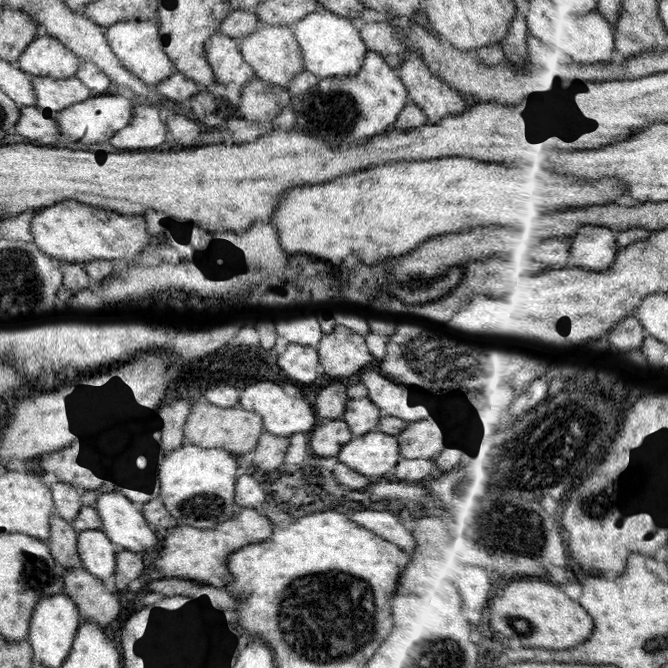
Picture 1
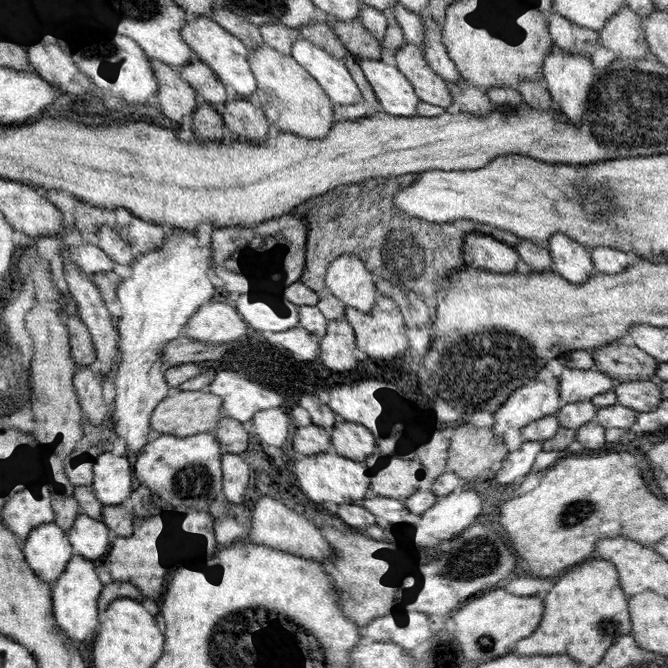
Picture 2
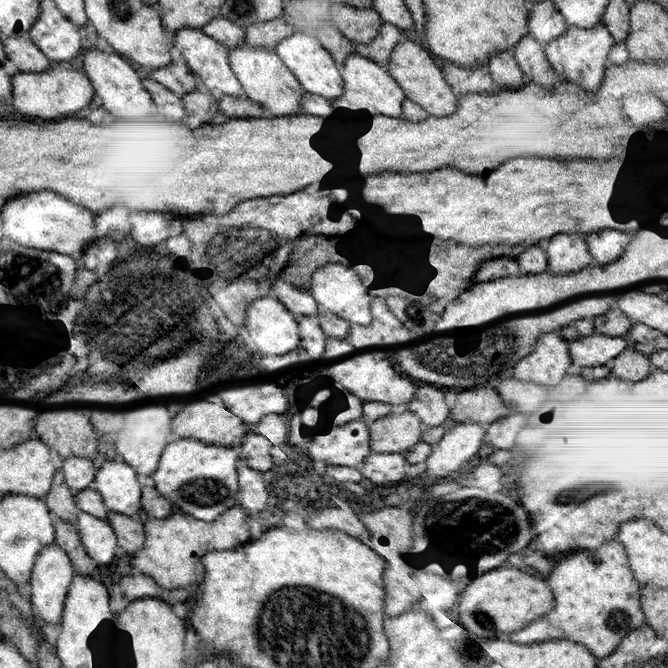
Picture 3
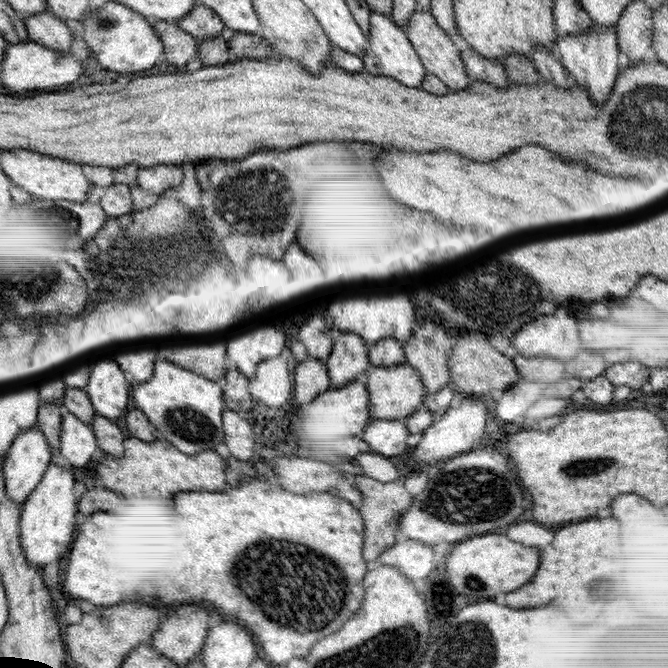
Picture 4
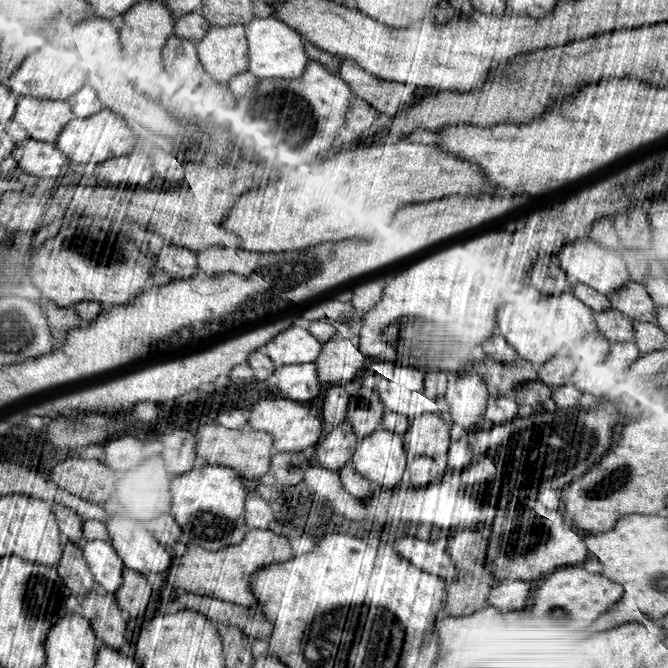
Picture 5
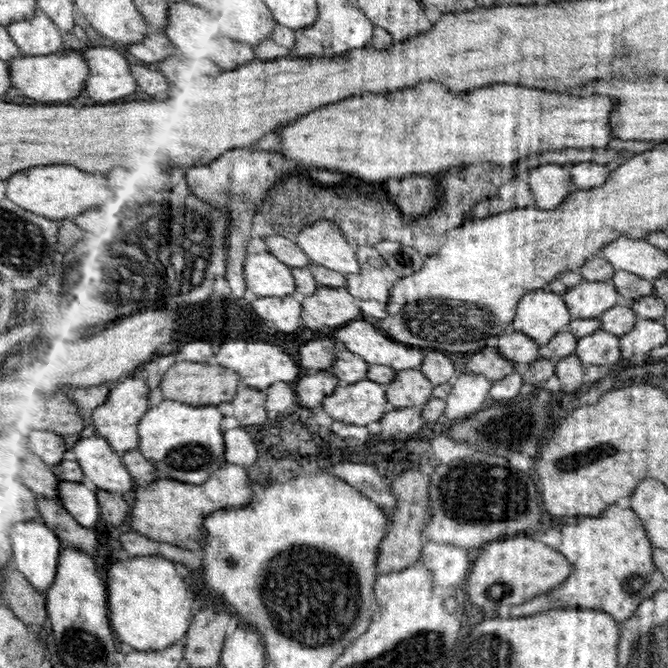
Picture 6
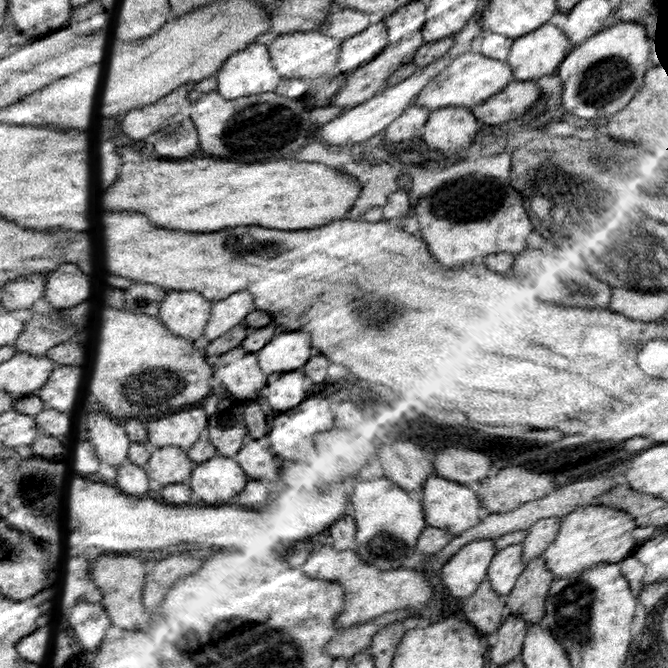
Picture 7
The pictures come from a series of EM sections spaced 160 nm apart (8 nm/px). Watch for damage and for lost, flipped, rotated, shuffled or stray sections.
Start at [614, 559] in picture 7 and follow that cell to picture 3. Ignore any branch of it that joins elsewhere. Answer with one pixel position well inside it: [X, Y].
[28, 470]

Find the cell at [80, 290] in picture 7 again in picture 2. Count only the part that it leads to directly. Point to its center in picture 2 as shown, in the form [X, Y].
[573, 261]

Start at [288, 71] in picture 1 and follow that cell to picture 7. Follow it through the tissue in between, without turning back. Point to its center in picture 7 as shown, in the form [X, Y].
[305, 56]

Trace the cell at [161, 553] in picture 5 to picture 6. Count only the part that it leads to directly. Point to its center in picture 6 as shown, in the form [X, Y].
[99, 460]

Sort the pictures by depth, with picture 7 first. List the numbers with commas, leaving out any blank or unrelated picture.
7, 5, 1, 6, 3, 4, 2

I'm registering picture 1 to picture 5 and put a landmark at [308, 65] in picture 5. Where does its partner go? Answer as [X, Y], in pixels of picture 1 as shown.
[368, 61]

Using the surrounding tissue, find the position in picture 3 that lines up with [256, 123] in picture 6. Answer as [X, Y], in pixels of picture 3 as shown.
[273, 176]

